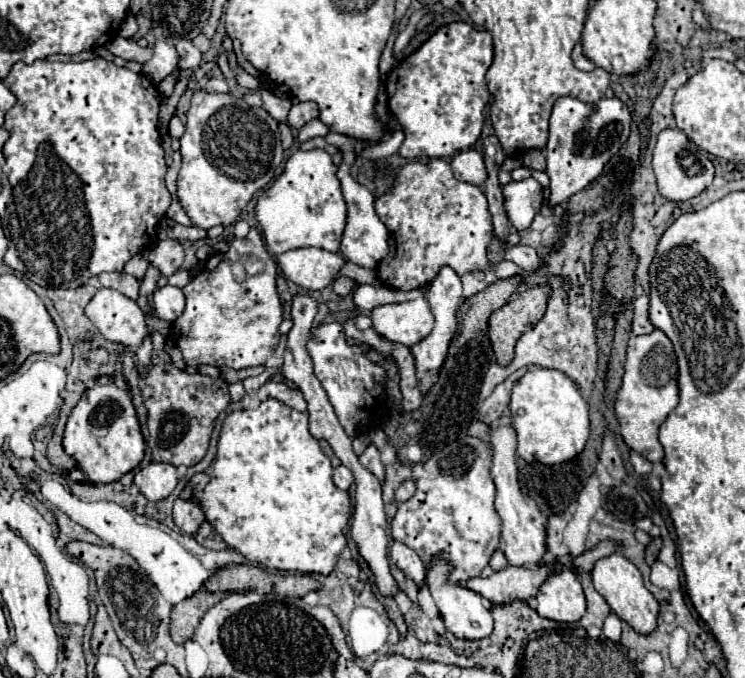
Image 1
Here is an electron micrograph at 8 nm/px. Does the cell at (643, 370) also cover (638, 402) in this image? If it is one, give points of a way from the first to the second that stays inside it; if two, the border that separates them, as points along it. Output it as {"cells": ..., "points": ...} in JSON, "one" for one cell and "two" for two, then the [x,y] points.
{"cells":"one","points":[[643,389]]}

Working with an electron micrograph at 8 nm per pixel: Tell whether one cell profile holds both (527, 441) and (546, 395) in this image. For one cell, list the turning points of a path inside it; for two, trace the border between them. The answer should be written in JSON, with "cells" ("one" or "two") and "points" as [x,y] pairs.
{"cells":"one","points":[[524,431],[534,410]]}

